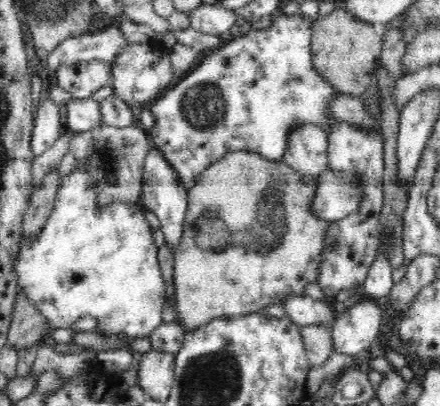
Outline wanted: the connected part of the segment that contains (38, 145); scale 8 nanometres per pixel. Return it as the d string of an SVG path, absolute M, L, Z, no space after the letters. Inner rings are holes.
M50 99L41 102L34 116L31 150L41 155L61 137L61 110Z

